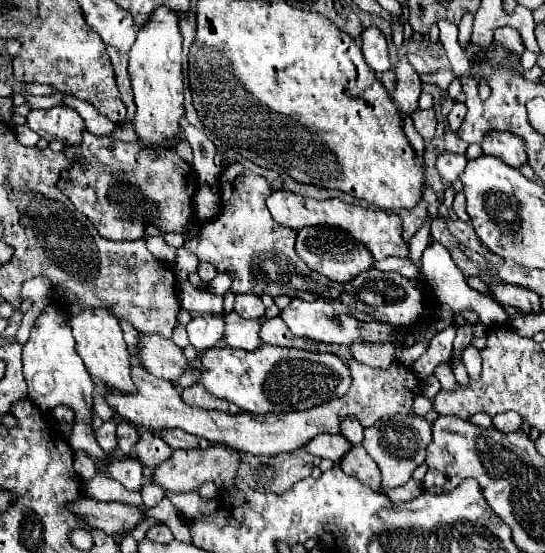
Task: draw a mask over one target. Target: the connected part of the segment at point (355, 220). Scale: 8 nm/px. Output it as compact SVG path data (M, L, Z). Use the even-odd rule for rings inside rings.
M273 191L267 199L267 207L273 215L273 219L277 223L281 223L283 227L291 227L295 231L303 229L303 227L313 227L313 225L331 225L331 227L341 227L343 231L349 231L349 235L353 235L353 239L357 239L357 243L363 243L365 247L369 247L371 255L375 261L381 261L389 255L393 257L401 257L401 259L409 259L409 245L405 243L405 239L401 237L401 217L397 213L389 213L389 211L373 211L361 205L353 205L347 203L343 199L325 199L325 201L317 201L317 199L309 199L291 191Z

